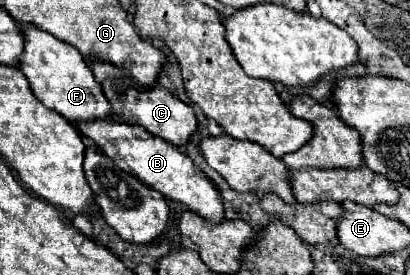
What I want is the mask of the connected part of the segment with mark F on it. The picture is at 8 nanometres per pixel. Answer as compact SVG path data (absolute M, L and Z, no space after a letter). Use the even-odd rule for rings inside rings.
M20 24L20 30L26 40L24 40L24 52L20 54L18 68L28 78L34 96L44 106L56 110L72 124L78 124L80 120L98 120L110 116L110 102L102 94L102 88L98 88L98 82L94 80L88 62L74 46L34 26Z

